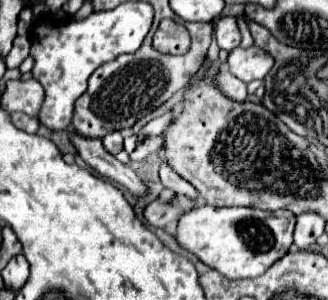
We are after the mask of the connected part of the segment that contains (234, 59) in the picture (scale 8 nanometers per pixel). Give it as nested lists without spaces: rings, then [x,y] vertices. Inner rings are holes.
[[[257,46],[249,48],[233,48],[227,58],[227,70],[243,82],[263,80],[273,66],[273,58],[265,54],[265,50]]]

